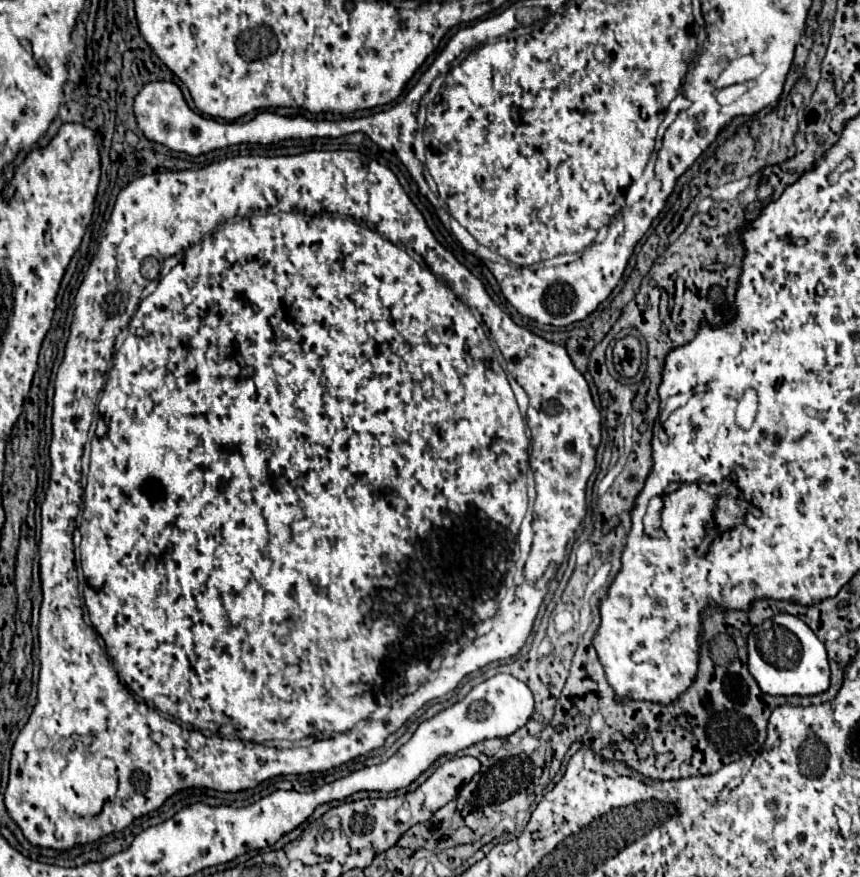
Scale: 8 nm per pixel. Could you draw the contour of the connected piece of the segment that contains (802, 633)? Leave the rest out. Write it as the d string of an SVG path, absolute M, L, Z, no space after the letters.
M777 614L755 626L747 640L749 672L759 688L771 696L815 696L829 688L829 662L825 644L813 630L791 614Z

